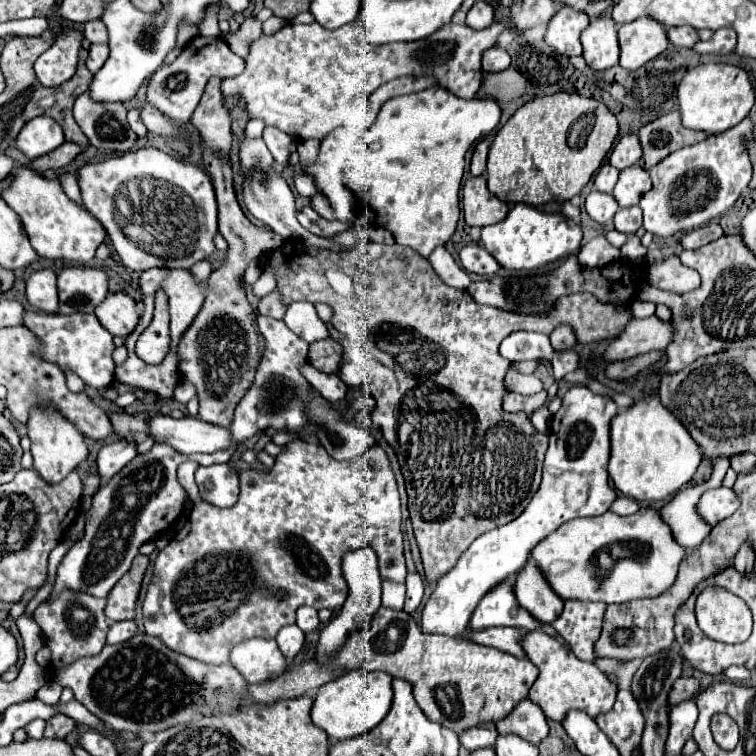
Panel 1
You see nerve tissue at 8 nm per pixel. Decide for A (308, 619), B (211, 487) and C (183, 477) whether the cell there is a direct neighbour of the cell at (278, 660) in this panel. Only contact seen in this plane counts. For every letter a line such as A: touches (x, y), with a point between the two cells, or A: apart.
A: apart
B: apart
C: touches (247, 639)

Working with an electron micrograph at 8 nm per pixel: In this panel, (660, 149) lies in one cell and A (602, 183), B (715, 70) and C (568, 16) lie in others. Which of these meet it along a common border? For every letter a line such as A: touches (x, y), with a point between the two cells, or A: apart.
A: apart
B: touches (688, 127)
C: apart

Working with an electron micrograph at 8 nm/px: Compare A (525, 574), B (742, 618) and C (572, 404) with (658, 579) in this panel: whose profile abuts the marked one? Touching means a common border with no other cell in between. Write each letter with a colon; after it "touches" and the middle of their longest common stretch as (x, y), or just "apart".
A: touches (547, 579)
B: apart
C: touches (564, 523)

